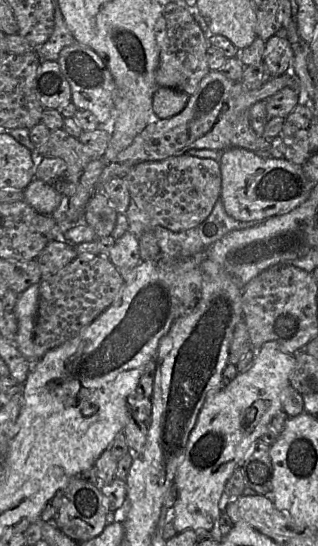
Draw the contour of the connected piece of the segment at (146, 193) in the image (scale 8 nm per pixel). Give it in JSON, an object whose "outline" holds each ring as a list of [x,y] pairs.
{"outline":[[[186,154],[137,164],[123,178],[131,200],[157,224],[173,232],[200,225],[210,215],[221,194],[219,161]]]}

